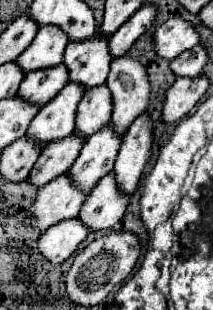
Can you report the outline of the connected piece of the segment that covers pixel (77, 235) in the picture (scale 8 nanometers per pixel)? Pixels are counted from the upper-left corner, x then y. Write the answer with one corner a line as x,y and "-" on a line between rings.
68,218
50,226
40,236
38,248
52,264
62,264
78,250
80,242
86,240
88,234
90,228
80,218

